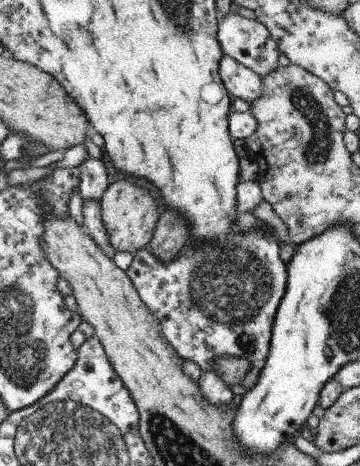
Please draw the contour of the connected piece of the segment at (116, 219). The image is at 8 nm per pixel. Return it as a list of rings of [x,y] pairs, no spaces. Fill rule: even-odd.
[[[121,179],[107,187],[99,202],[103,224],[109,236],[109,244],[117,252],[135,254],[148,244],[160,217],[155,197],[151,196],[149,190],[129,180]]]

